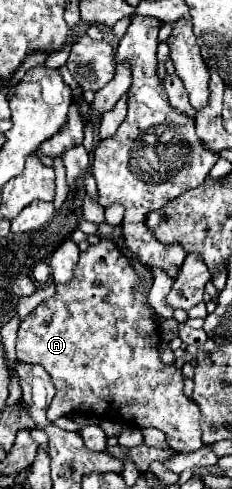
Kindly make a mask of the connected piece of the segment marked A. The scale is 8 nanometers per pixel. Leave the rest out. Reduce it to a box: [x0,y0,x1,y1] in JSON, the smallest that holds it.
[16,240,202,452]

